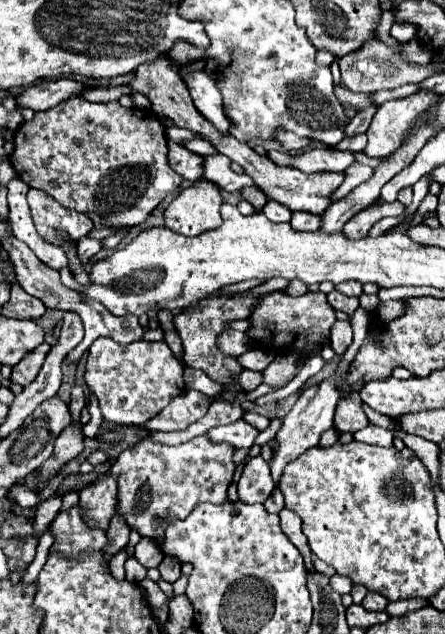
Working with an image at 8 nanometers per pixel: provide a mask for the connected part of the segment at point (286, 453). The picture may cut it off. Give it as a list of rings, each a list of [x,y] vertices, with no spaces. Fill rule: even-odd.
[[[324,380],[322,384],[318,386],[310,386],[306,388],[296,406],[282,418],[282,426],[280,430],[276,432],[276,446],[274,446],[274,454],[272,454],[272,460],[268,462],[270,470],[272,470],[272,480],[274,484],[278,486],[280,482],[280,476],[282,476],[282,470],[286,468],[286,464],[290,464],[292,458],[298,458],[300,454],[304,454],[308,448],[314,448],[318,446],[318,440],[320,440],[320,434],[328,428],[334,426],[334,410],[336,410],[336,404],[340,402],[340,392],[336,390],[336,384],[334,380]]]

